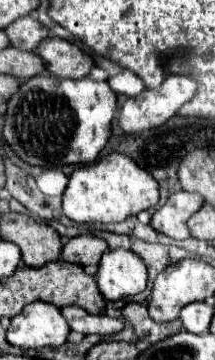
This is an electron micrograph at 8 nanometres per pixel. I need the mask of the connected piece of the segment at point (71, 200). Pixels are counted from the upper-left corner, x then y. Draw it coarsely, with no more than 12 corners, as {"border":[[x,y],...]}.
{"border":[[111,153],[63,193],[75,223],[121,223],[159,201],[157,181]]}

